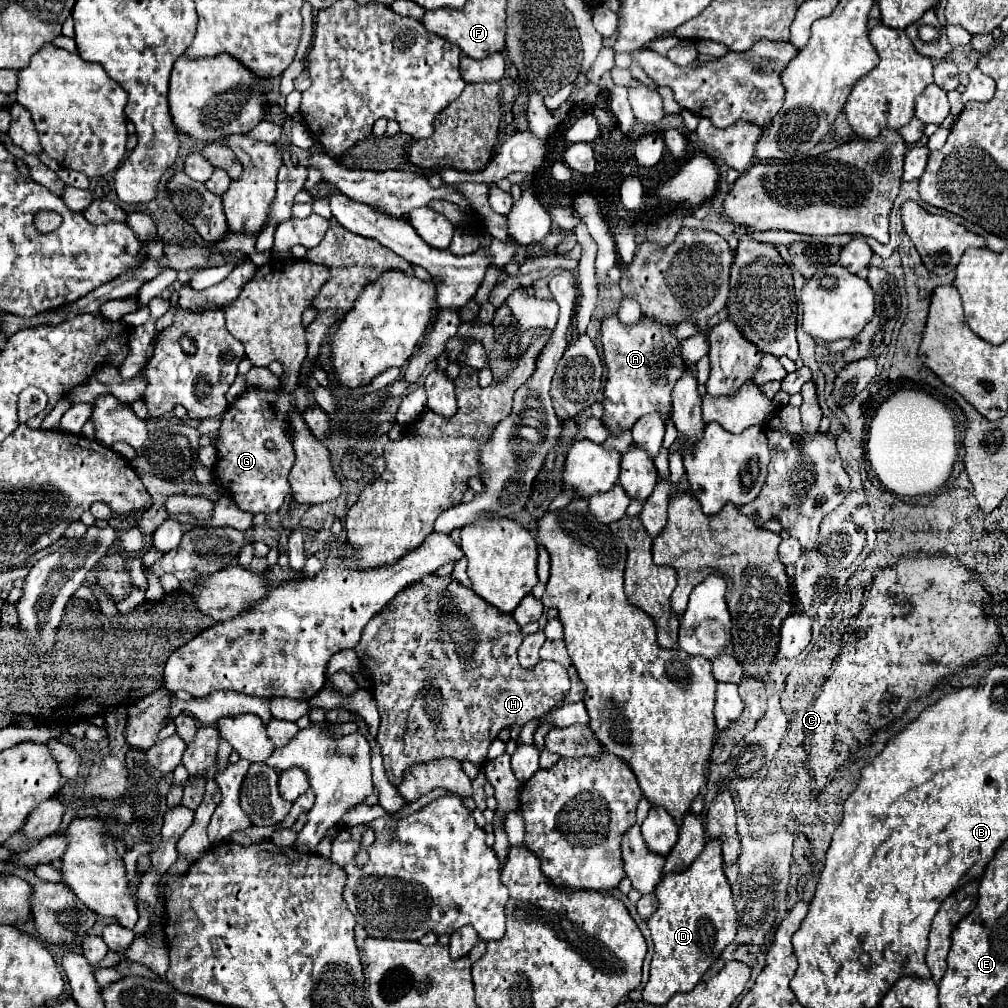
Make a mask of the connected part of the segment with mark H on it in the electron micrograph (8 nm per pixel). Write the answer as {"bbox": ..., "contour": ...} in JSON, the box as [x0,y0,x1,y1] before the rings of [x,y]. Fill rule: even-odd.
{"bbox":[355,573,569,785],"contour":[[[435,573],[425,575],[423,579],[419,579],[419,583],[411,583],[411,587],[405,587],[403,591],[399,591],[399,595],[395,595],[395,599],[391,599],[391,603],[387,607],[383,607],[383,611],[379,615],[375,615],[375,619],[371,619],[371,623],[367,623],[367,627],[363,629],[361,641],[355,647],[355,653],[357,653],[363,669],[371,677],[371,695],[375,699],[379,715],[381,715],[381,725],[379,725],[379,731],[377,731],[377,743],[381,745],[381,755],[383,755],[383,761],[385,761],[385,773],[387,773],[387,777],[393,785],[401,783],[403,771],[409,765],[423,763],[423,761],[433,761],[433,759],[439,759],[439,757],[453,757],[457,761],[471,761],[475,767],[481,767],[487,761],[487,749],[489,749],[491,741],[499,735],[501,729],[511,727],[511,725],[523,727],[527,721],[543,717],[551,709],[561,707],[565,703],[565,695],[569,691],[567,669],[563,669],[563,665],[559,665],[555,661],[539,661],[535,667],[531,667],[531,671],[527,671],[525,667],[519,667],[517,649],[519,649],[521,641],[523,641],[521,629],[515,623],[511,613],[503,613],[497,607],[489,605],[473,589],[463,587],[459,581],[451,579],[449,575],[441,577],[441,575],[435,575]]]}

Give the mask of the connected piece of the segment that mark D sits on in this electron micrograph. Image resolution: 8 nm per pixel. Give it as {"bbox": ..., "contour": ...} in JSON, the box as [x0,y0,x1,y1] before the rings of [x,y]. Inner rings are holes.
{"bbox":[643,839,737,1005],"contour":[[[709,839],[701,855],[685,871],[665,873],[655,887],[655,897],[659,907],[647,919],[655,955],[649,981],[643,987],[643,1001],[665,1005],[677,991],[691,991],[737,933],[737,913],[729,881],[723,873],[721,845],[717,839]]]}

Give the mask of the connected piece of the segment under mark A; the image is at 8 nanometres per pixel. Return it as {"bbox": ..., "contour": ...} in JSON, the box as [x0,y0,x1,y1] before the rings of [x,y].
{"bbox":[601,315,685,433],"contour":[[[609,315],[601,325],[603,357],[607,363],[607,381],[603,389],[603,423],[611,433],[631,429],[633,423],[651,413],[661,411],[665,419],[671,415],[671,389],[683,373],[685,361],[679,355],[679,343],[671,335],[671,327],[645,317],[637,325],[623,325],[617,315]]]}

